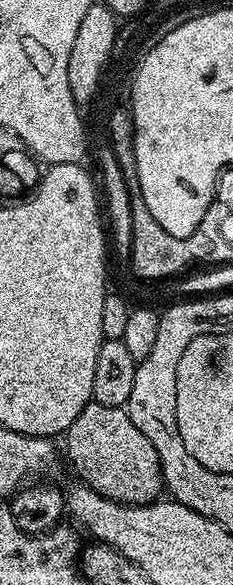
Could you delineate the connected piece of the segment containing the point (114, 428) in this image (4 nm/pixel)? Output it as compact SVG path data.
M91 400L67 428L65 440L67 457L78 480L94 493L100 493L118 505L149 505L160 500L164 484L159 456L153 443L141 435L137 423L129 419L126 408L105 407Z

